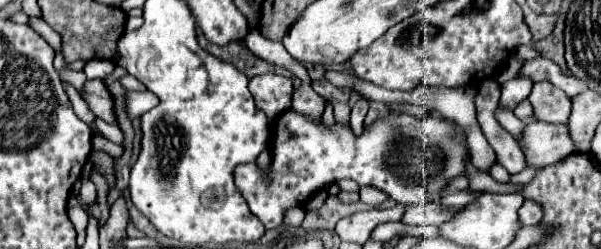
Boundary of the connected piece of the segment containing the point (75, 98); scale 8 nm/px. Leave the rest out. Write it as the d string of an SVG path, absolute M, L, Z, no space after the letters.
M65 82L65 92L67 92L67 96L69 96L69 100L71 100L71 104L73 104L73 108L75 108L75 114L83 120L83 122L87 122L87 124L91 124L93 120L95 120L95 116L93 116L93 112L89 110L89 106L81 100L81 96L79 96L79 92L71 86L71 84L67 84Z

